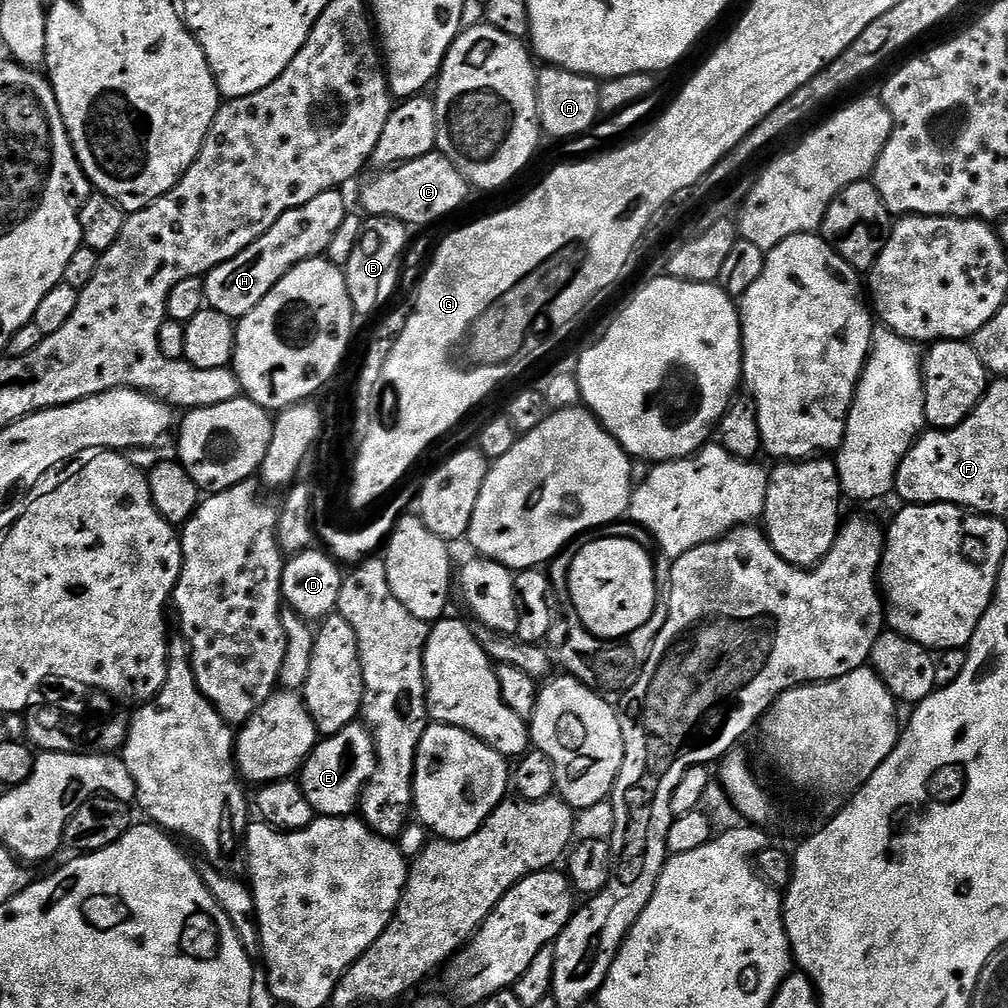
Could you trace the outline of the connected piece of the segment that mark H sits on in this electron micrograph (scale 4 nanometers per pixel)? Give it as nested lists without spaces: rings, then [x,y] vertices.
[[[340,190],[323,192],[318,194],[318,198],[310,198],[306,206],[298,206],[282,214],[282,218],[278,218],[278,222],[274,222],[266,234],[246,246],[246,250],[212,269],[203,277],[205,305],[218,310],[218,314],[233,318],[250,314],[250,310],[254,310],[254,306],[258,306],[258,302],[262,302],[262,298],[274,290],[276,283],[295,264],[323,257],[327,253],[324,251],[333,246],[335,234],[350,212],[350,208],[344,205],[342,193]]]

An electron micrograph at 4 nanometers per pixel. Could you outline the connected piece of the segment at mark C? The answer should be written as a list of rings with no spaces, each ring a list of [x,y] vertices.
[[[435,150],[404,163],[397,164],[387,170],[375,173],[377,176],[360,192],[360,204],[368,216],[389,216],[400,220],[403,224],[432,224],[451,212],[456,212],[464,204],[470,193],[470,185],[460,171]]]

